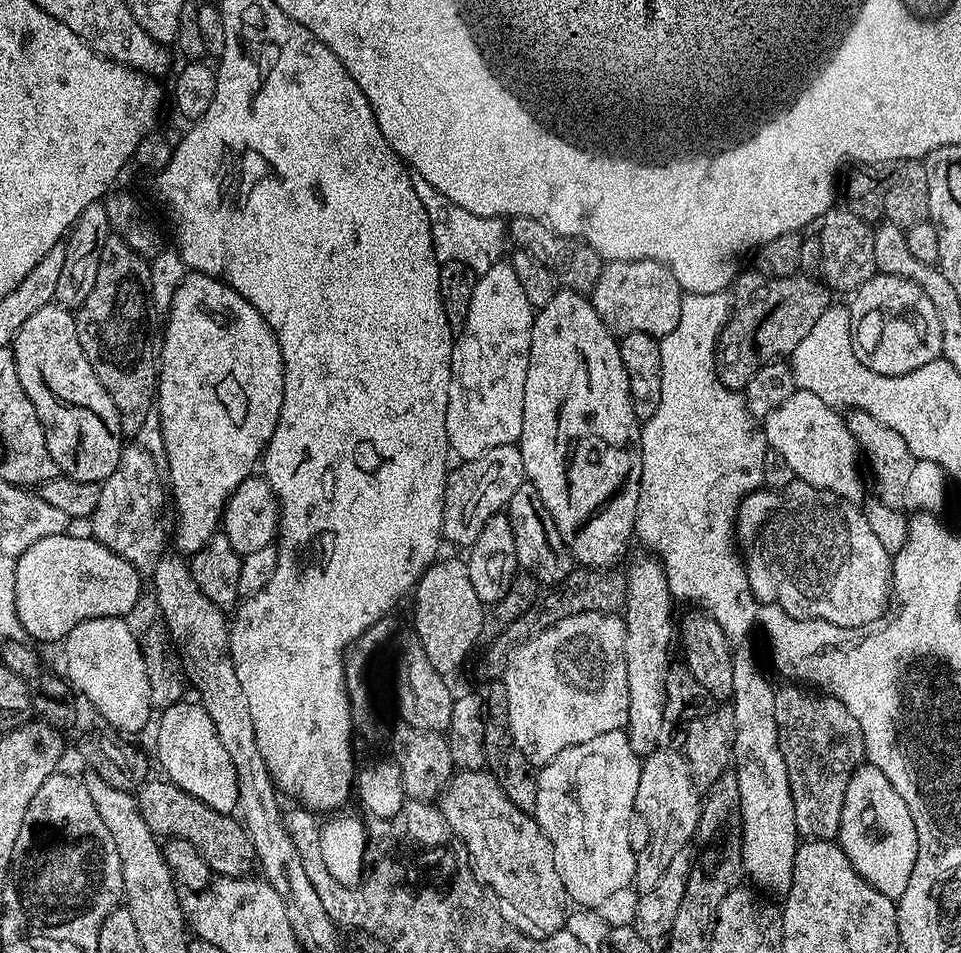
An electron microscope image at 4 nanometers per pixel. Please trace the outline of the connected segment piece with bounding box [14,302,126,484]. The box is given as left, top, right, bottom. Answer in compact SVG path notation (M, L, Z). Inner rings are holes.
M55 302L42 306L42 310L34 310L34 314L30 314L30 318L26 318L24 325L16 331L14 351L18 382L22 382L22 390L26 390L26 398L30 398L38 414L50 458L54 458L57 469L78 482L100 484L110 478L118 466L121 450L126 447L126 437L110 394L106 394L102 382L98 382L98 374L94 374L82 350L82 342L78 342L75 315Z

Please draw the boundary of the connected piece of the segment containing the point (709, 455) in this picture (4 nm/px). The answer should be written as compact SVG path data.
M727 291L714 294L688 294L682 302L682 314L678 318L678 326L670 330L660 340L660 353L662 354L662 402L658 402L658 410L654 410L654 418L643 421L640 430L642 442L642 478L640 481L640 493L638 494L638 510L636 511L635 535L645 544L649 553L655 554L668 579L668 586L677 601L689 600L690 605L703 610L718 622L725 631L726 638L733 645L744 646L749 643L748 635L758 620L758 601L752 594L752 587L748 581L747 567L738 555L737 545L734 543L734 525L736 514L740 507L740 501L745 496L757 491L764 484L764 454L761 449L763 435L759 431L752 432L753 417L748 414L747 399L737 389L728 388L720 381L720 373L716 370L716 343L720 337L724 323L732 313L732 302Z

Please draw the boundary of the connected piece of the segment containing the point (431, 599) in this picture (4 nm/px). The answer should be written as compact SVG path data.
M437 559L430 567L423 569L420 581L415 586L416 633L415 639L426 650L430 666L442 674L456 672L472 647L480 640L480 631L486 605L478 598L474 582L470 582L467 563L460 560Z

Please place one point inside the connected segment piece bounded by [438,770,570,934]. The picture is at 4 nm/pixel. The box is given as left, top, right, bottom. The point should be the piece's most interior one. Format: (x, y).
(509, 852)

